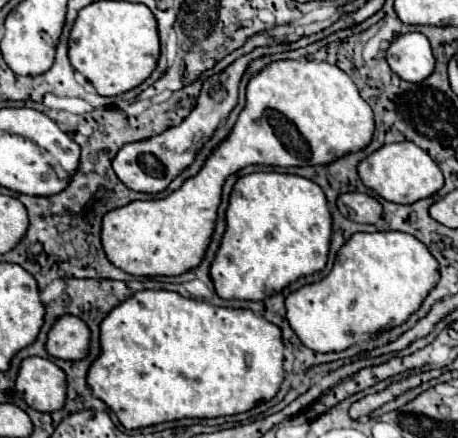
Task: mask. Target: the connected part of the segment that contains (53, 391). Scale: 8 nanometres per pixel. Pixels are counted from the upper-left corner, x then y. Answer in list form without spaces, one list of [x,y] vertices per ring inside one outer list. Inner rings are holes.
[[[28,357],[20,363],[16,391],[36,411],[56,411],[64,407],[66,375],[50,359]]]

